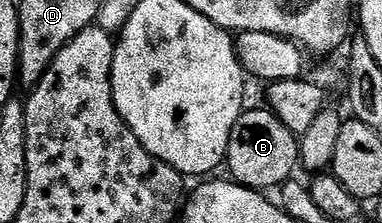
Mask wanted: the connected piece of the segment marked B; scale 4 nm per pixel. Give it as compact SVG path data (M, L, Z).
M248 108L240 113L231 132L225 165L231 168L230 176L238 184L248 189L275 191L284 181L292 180L291 172L299 165L299 142L296 134L288 131L270 108L262 108Z

